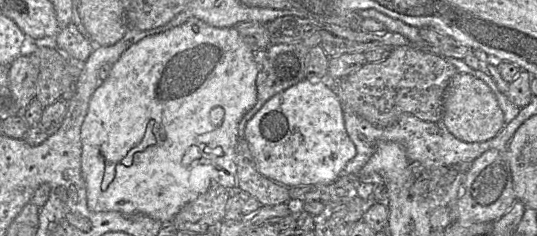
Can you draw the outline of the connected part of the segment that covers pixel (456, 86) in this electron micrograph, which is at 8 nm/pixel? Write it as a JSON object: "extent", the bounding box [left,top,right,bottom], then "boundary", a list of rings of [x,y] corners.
{"extent":[442,73,505,142],"boundary":[[[456,73],[444,95],[442,120],[448,131],[465,142],[484,142],[494,138],[505,126],[504,115],[490,87],[467,73]]]}

